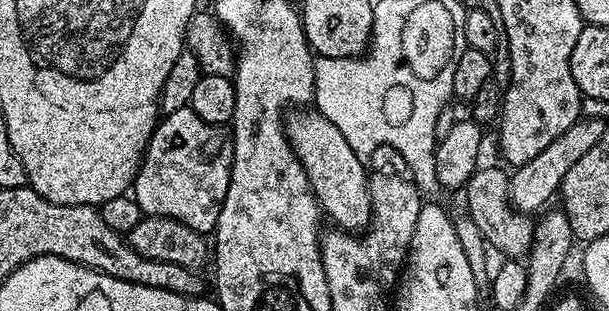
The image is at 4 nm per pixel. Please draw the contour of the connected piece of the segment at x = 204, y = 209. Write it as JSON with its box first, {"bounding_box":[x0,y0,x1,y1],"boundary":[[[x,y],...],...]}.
{"bounding_box":[134,106,232,234],"boundary":[[[191,106],[167,113],[152,131],[148,149],[144,152],[144,161],[136,172],[134,198],[145,217],[161,216],[176,219],[201,234],[213,231],[230,186],[232,173],[232,138],[227,127],[219,124],[207,124],[194,114]]]}

